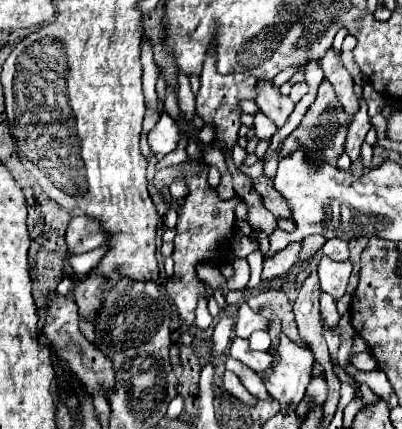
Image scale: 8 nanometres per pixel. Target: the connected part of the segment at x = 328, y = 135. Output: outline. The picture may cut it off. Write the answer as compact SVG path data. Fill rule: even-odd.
M322 81L318 95L316 95L316 101L306 111L298 129L286 137L284 147L280 151L280 157L284 157L284 151L290 151L292 147L308 147L308 155L318 155L318 159L328 159L330 163L336 163L338 155L344 151L346 127L348 127L348 117L344 117L344 111L342 111L340 101L336 99L336 95L332 91L332 85L328 81Z

